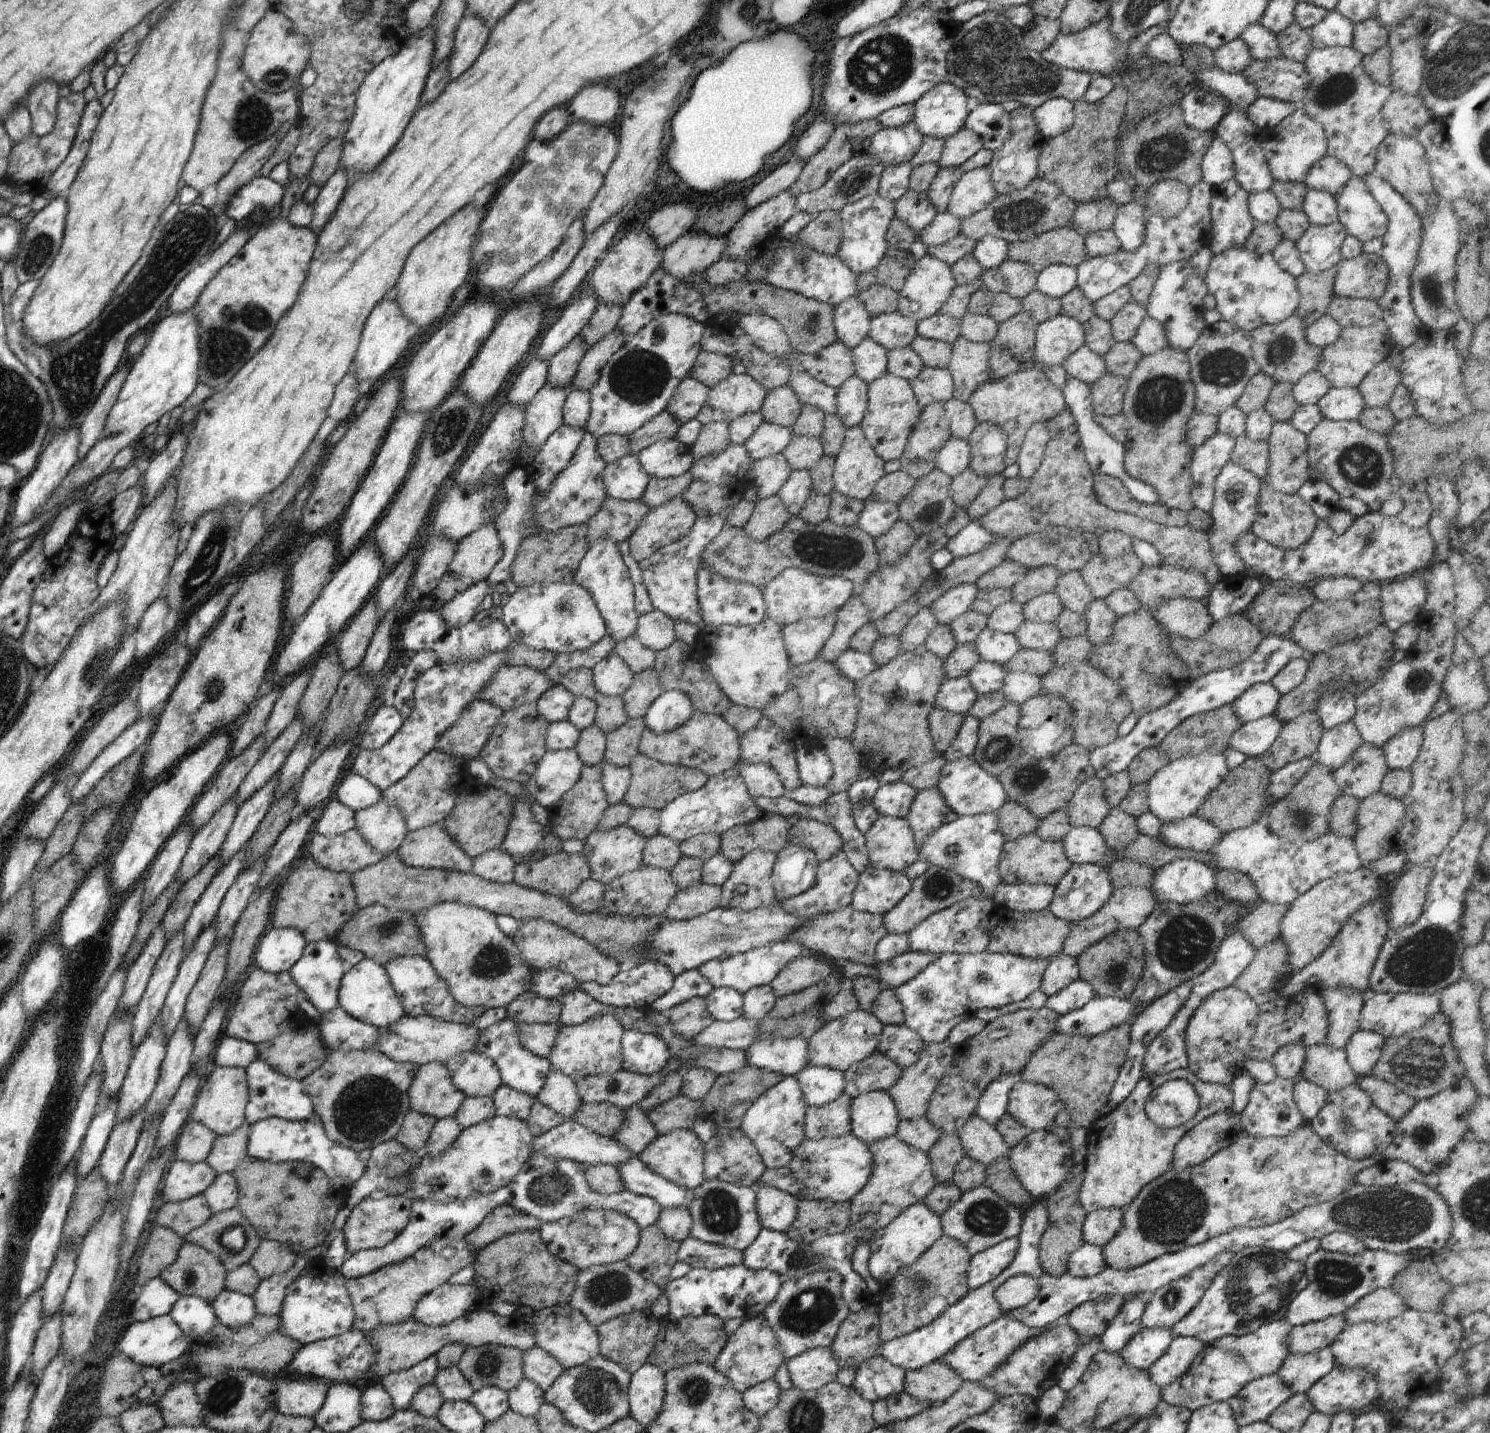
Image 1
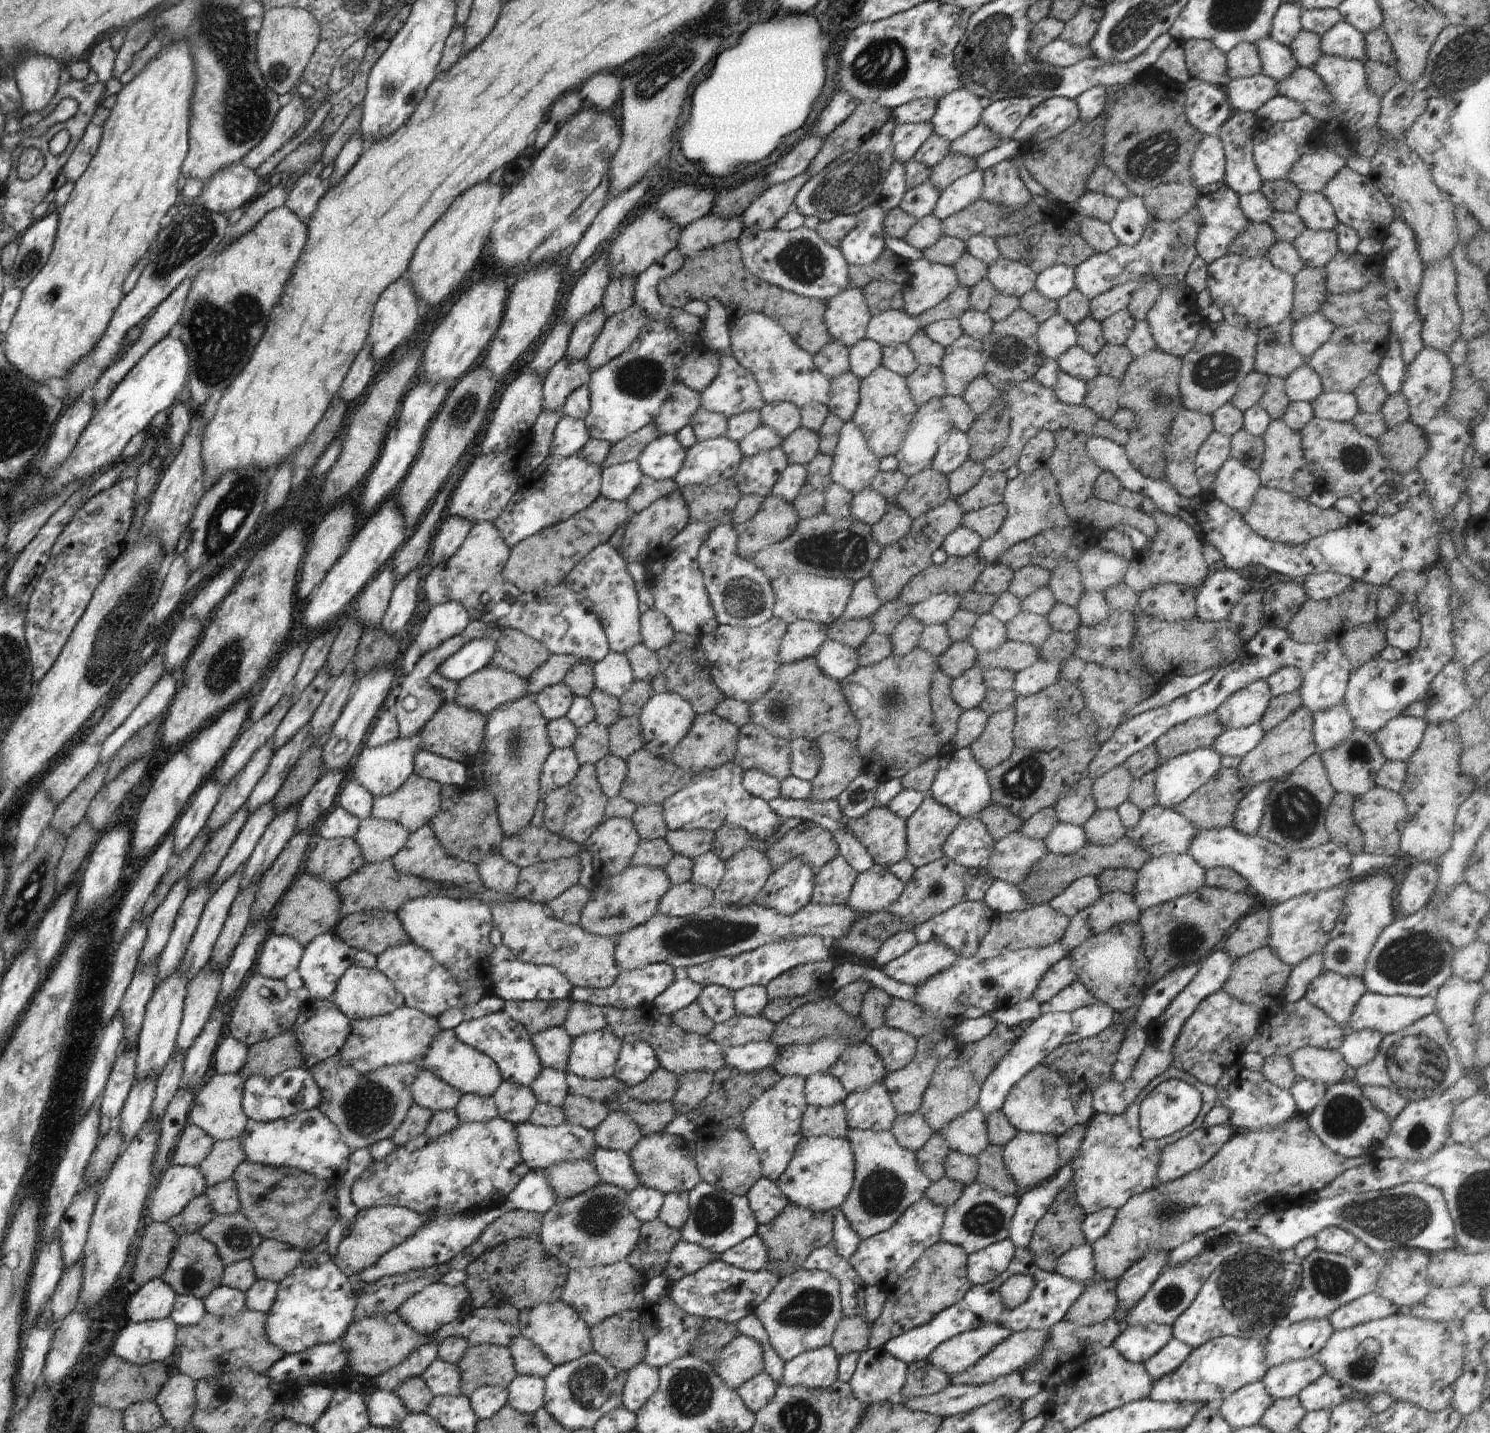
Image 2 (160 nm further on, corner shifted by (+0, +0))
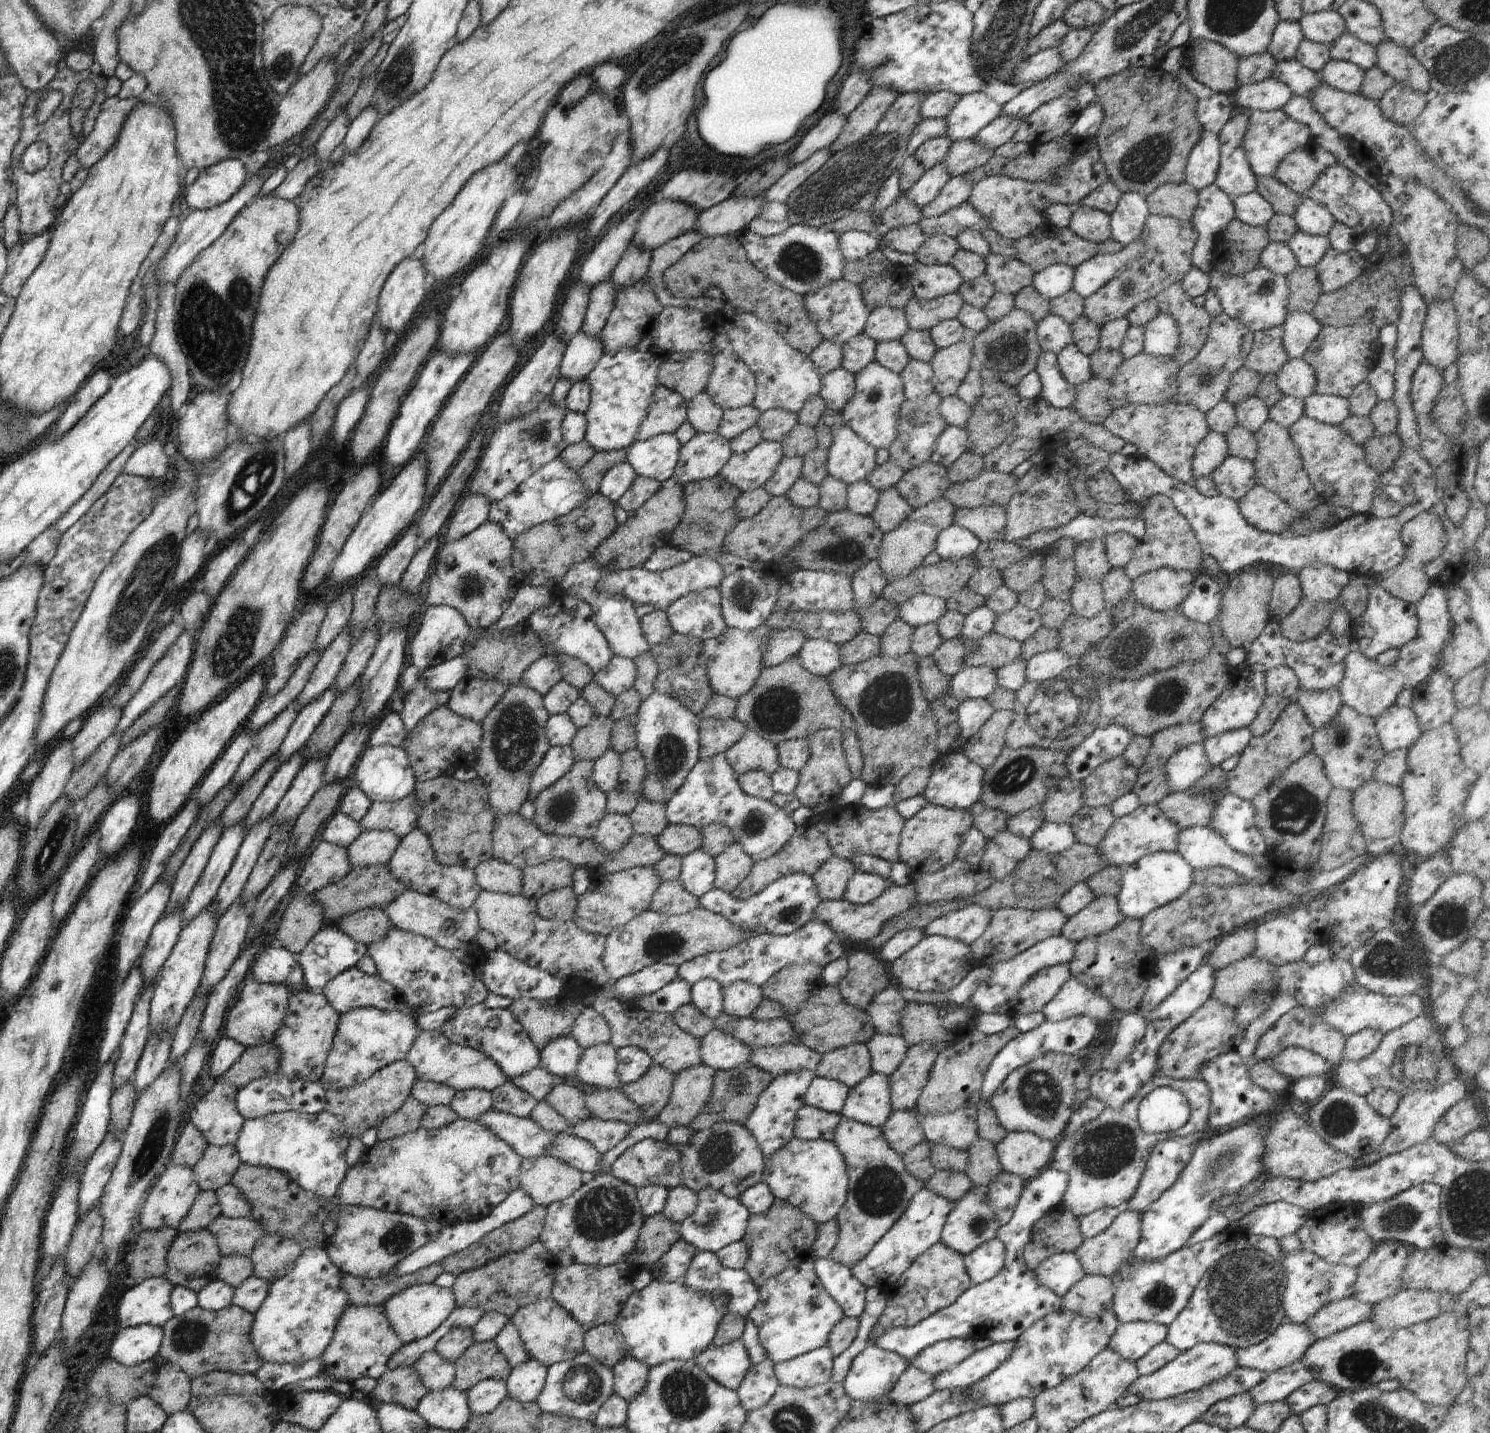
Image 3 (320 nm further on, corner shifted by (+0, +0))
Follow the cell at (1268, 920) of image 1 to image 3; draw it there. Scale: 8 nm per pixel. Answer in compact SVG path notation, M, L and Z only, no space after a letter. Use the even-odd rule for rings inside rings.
M1240 928L1223 936L1223 939L1215 946L1208 956L1206 964L1218 969L1227 967L1233 962L1250 956L1254 952L1255 930L1252 928Z

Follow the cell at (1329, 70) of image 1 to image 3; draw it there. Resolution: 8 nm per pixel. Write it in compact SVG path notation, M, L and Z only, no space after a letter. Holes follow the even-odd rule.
M1330 59L1320 72L1322 82L1347 93L1356 94L1364 80L1365 72L1354 63Z

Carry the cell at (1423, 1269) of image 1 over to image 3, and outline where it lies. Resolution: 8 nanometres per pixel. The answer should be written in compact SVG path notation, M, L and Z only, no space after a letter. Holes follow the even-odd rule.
M1384 1241L1371 1250L1369 1257L1358 1265L1352 1297L1375 1305L1404 1289L1401 1274L1405 1271L1411 1249L1396 1241Z

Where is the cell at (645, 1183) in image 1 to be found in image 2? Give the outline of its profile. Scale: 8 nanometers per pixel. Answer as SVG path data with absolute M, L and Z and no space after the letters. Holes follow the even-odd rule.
M598 1146L589 1154L587 1161L595 1167L602 1183L612 1183L625 1188L628 1192L640 1185L637 1174L629 1162L629 1156L625 1152Z

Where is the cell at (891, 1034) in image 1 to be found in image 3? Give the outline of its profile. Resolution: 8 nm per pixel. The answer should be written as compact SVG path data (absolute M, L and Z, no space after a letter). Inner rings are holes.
M876 1032L865 1045L869 1047L872 1072L886 1076L890 1076L901 1065L909 1047L900 1035Z

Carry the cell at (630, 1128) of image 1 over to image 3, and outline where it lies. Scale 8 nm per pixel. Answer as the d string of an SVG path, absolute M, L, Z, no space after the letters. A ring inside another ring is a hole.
M590 1116L590 1118L578 1122L577 1125L572 1125L569 1133L586 1140L586 1142L590 1141L590 1144L595 1146L602 1155L622 1142L633 1127L622 1121L602 1120Z

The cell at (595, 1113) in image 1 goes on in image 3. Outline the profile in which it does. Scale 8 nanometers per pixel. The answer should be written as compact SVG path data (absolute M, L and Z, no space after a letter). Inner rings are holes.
M559 1081L555 1084L544 1101L561 1114L570 1127L591 1116L585 1105L584 1093L566 1082Z

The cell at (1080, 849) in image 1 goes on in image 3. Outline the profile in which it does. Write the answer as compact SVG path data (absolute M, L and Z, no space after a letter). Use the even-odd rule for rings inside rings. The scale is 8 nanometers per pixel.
M1046 822L1028 840L1032 850L1047 853L1066 853L1077 842L1070 825Z

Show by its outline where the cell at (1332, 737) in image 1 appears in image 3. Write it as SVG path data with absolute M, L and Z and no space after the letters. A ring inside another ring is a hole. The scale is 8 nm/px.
M1338 686L1321 691L1300 688L1296 702L1315 729L1329 725L1329 722L1337 717L1338 709L1343 705Z

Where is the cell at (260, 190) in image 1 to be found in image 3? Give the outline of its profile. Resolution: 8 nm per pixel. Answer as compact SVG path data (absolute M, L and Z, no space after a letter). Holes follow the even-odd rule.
M226 159L201 171L198 178L184 189L184 200L190 209L204 210L224 204L248 179L241 159Z

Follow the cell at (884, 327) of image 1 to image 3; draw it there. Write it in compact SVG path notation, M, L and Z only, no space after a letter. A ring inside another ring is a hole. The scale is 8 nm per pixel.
M883 306L869 311L863 333L876 342L900 341L908 329L904 309Z

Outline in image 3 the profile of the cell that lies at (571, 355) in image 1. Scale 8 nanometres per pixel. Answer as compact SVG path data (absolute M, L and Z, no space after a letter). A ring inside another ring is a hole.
M611 279L599 282L592 288L585 312L584 324L581 327L581 330L587 335L598 336L602 332L614 308L616 293L617 286Z

